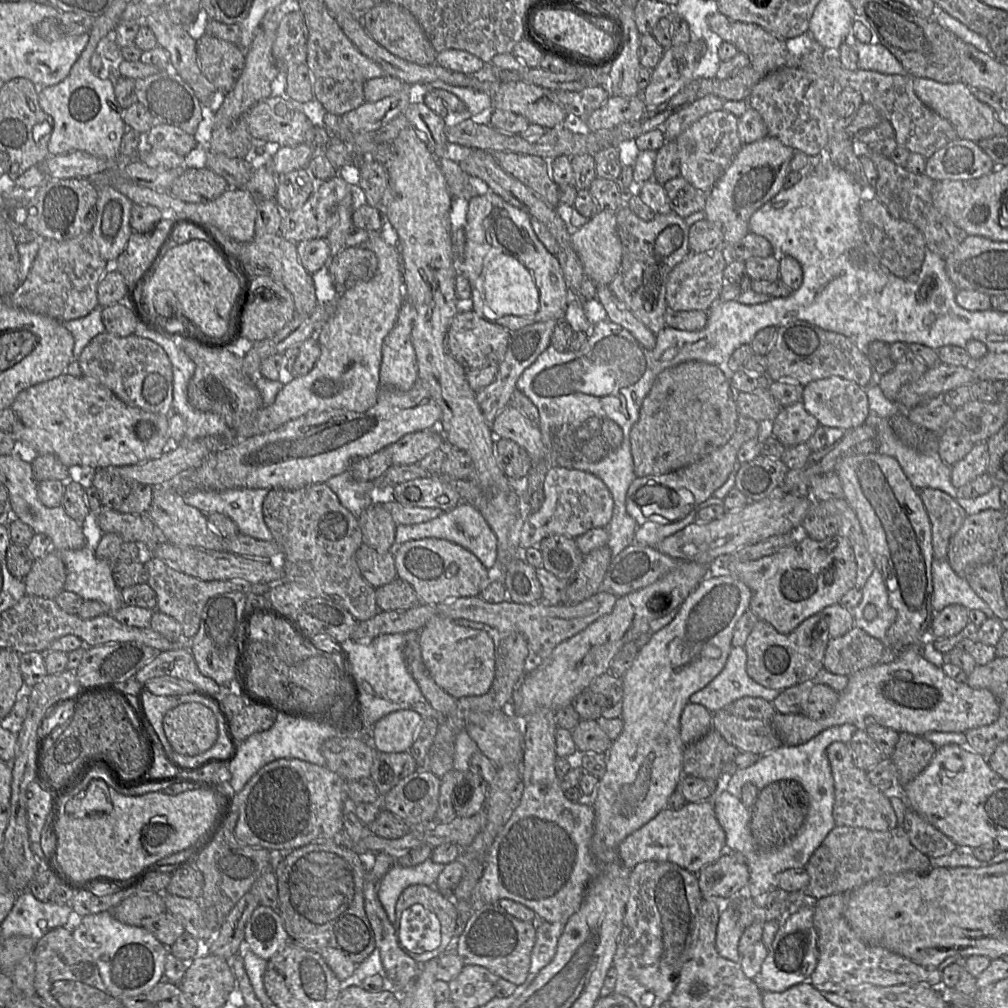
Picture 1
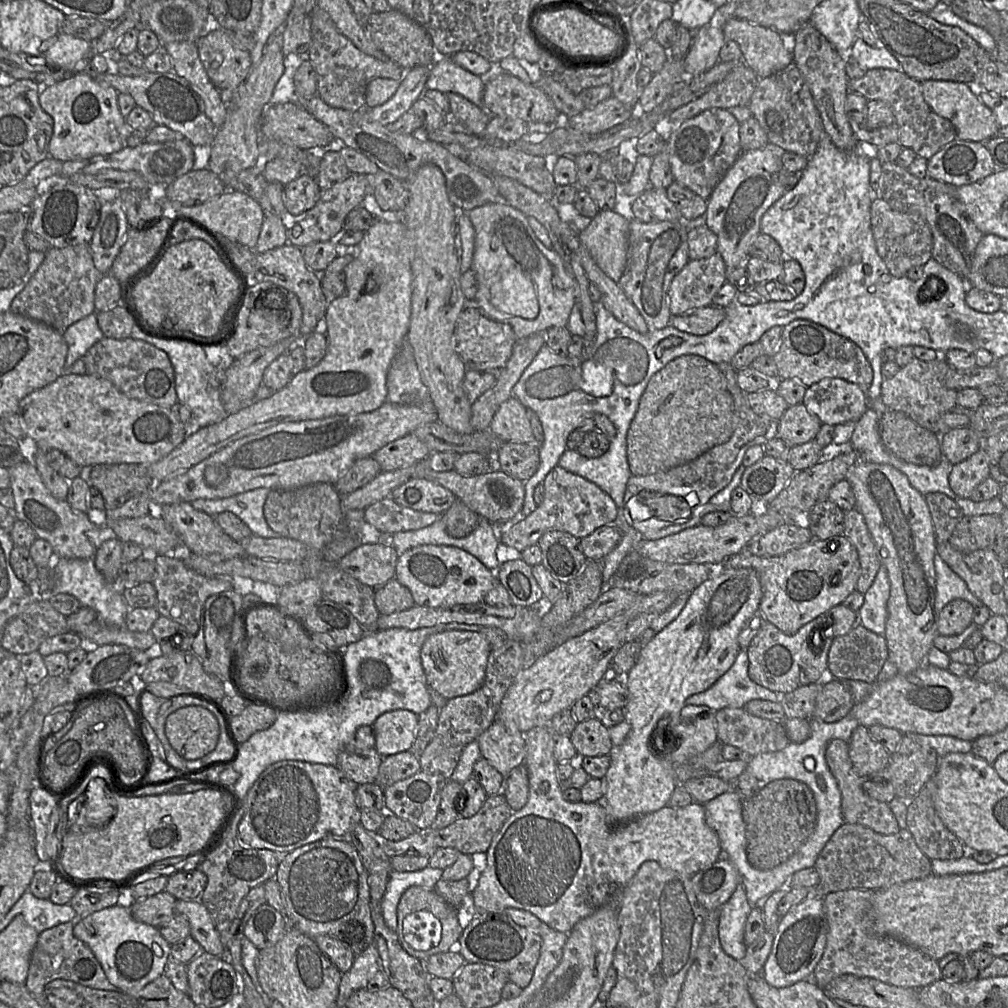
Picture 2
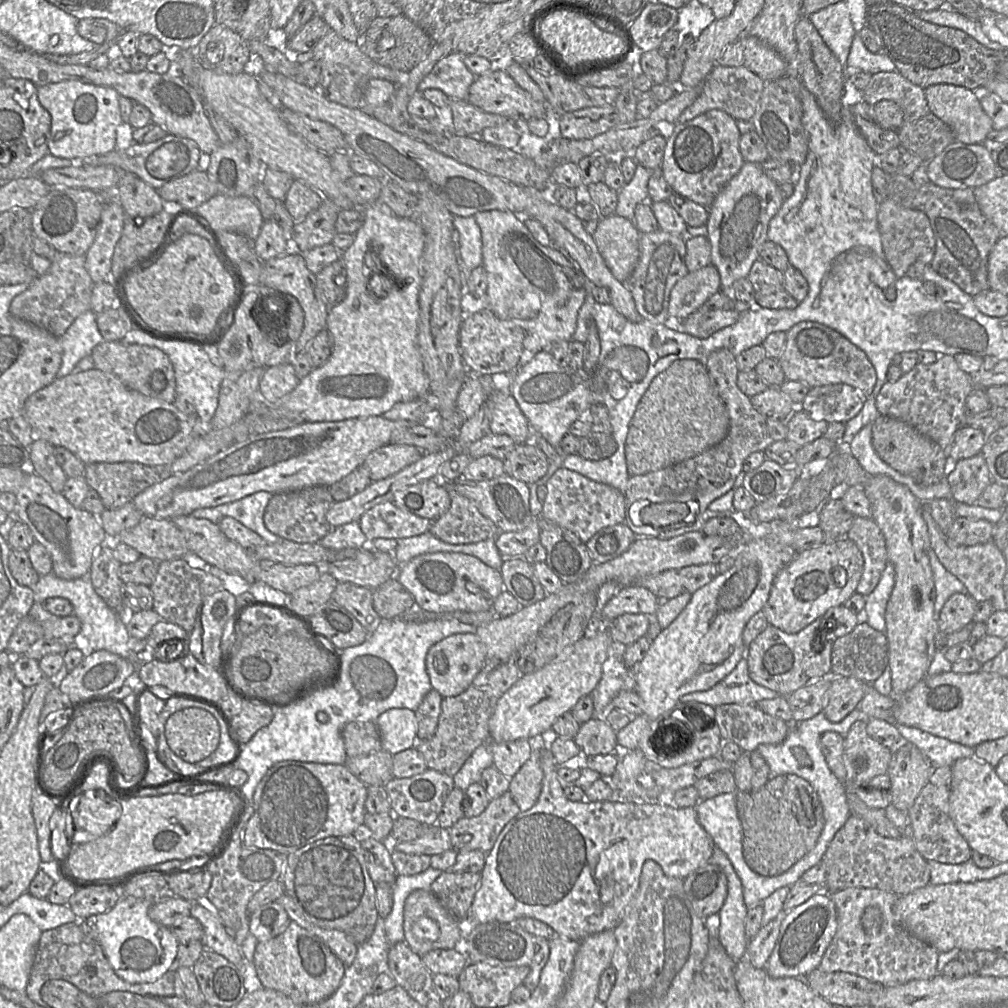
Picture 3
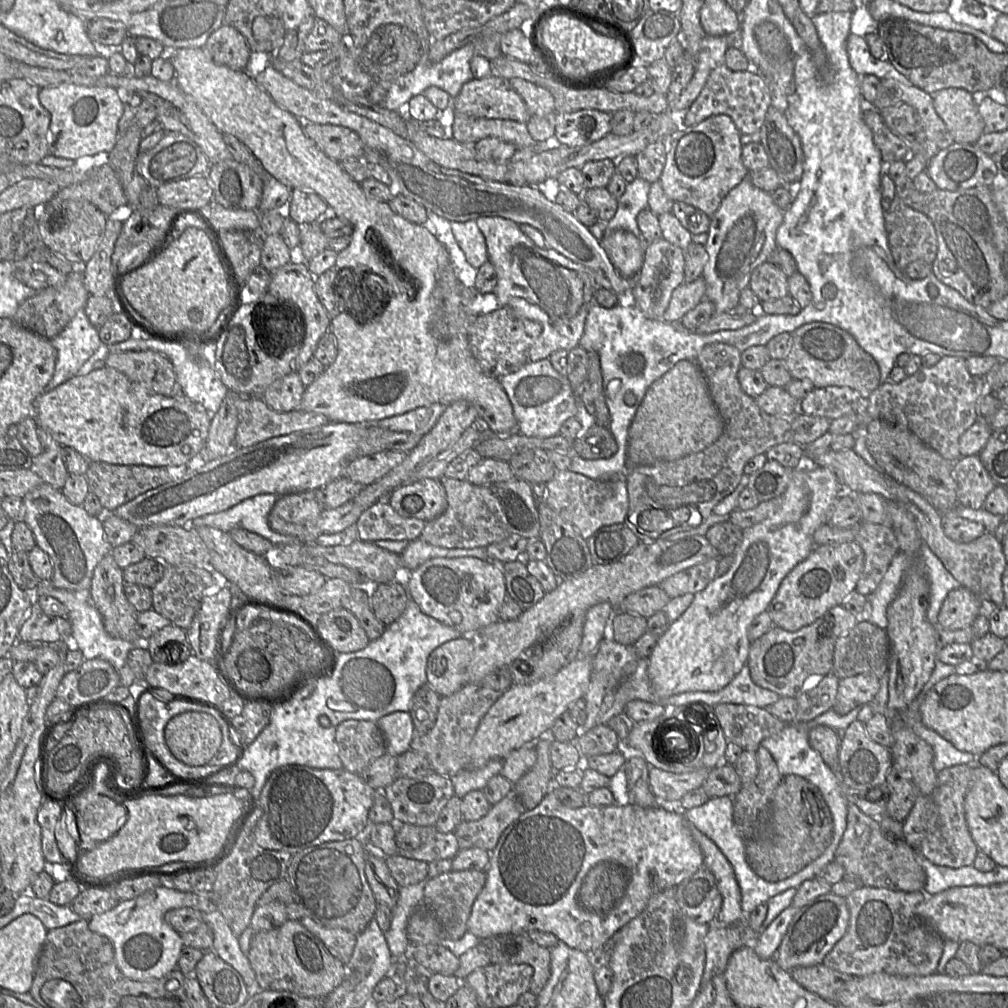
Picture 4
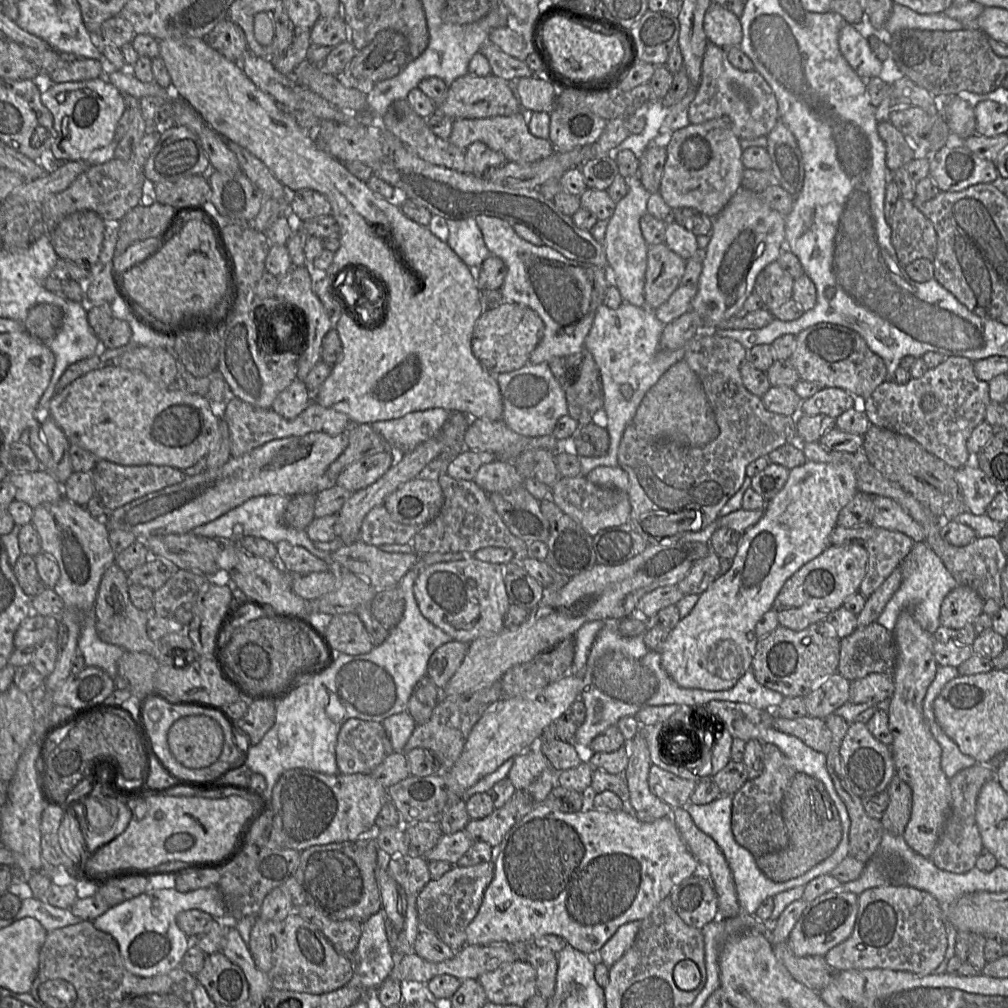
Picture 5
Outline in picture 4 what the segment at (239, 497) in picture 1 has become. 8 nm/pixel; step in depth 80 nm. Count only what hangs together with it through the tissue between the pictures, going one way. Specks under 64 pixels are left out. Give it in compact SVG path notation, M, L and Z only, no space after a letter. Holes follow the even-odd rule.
M259 494L222 512L198 517L188 526L209 526L227 533L242 528L268 539L274 546L304 545L297 537L270 528L268 516L278 498L274 494Z

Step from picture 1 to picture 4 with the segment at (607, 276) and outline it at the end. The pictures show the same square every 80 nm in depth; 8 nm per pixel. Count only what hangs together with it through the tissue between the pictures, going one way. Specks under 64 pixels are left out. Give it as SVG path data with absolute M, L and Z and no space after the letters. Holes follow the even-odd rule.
M615 230L605 234L601 244L621 276L636 277L643 265L645 241L629 231Z

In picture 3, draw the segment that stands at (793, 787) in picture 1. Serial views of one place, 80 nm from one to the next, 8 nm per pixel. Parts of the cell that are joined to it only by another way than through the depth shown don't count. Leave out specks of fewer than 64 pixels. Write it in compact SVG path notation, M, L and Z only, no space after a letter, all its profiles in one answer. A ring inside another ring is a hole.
M856 708L838 723L829 721L825 717L823 712L817 714L811 719L801 722L790 723L789 733L781 744L765 744L760 745L756 749L756 751L764 758L764 760L768 764L771 774L771 778L759 790L749 792L724 793L708 800L700 800L698 804L694 807L699 823L712 838L715 846L725 853L725 855L731 862L735 872L739 876L743 886L744 903L748 910L752 909L757 905L762 905L762 902L778 889L784 887L791 887L792 885L800 881L802 875L807 870L821 862L835 834L846 823L848 817L850 816L850 808L847 800L848 789L846 785L843 782L841 782L829 769L825 761L825 757L821 751L819 740L821 735L825 732L836 732L841 736L845 737L848 731L850 730L852 724L861 719L863 719L863 713L858 708ZM807 755L808 758L811 760L810 767L805 767L802 765L803 759L804 757L807 758Z

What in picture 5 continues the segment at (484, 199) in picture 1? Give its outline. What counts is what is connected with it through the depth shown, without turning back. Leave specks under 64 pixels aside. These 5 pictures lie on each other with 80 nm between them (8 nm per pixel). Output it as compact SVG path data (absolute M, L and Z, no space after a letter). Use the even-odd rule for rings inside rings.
M478 215L474 219L490 254L501 258L507 266L507 274L500 288L503 302L514 302L531 308L544 323L543 337L532 351L529 363L537 365L549 362L553 357L567 357L585 348L585 338L591 329L596 309L603 303L608 286L613 284L609 272L592 264L568 259L546 245L533 245L518 236L503 219L486 215Z

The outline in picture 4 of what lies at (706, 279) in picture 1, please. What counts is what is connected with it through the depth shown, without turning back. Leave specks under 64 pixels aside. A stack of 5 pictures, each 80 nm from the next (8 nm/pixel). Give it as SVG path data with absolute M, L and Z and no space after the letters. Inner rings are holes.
M702 275L692 282L683 282L671 295L662 320L670 324L678 324L681 318L695 308L704 298L706 283Z

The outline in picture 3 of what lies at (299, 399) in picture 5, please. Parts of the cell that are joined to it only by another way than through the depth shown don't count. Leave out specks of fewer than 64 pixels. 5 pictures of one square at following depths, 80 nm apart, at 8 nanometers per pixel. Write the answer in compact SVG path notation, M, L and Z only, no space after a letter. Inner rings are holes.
M290 362L267 367L260 379L259 396L269 403L275 403L291 392L298 382Z

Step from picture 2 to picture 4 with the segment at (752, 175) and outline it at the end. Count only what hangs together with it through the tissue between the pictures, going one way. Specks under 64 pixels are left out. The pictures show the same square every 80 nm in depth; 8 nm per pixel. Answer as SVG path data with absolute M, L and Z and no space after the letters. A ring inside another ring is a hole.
M745 178L724 197L711 219L708 241L704 245L709 258L702 272L706 283L705 299L714 303L716 312L731 311L739 304L740 293L749 287L753 270L766 262L770 253L777 247L776 234L783 222L784 213L774 203L771 193L754 186L749 178Z

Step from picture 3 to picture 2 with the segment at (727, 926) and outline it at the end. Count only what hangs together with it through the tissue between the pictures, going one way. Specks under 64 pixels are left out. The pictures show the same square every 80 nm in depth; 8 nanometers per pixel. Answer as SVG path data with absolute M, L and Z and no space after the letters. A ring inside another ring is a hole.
M740 882L729 900L718 911L720 945L728 956L739 962L746 953L744 930L752 906L747 900L744 885Z

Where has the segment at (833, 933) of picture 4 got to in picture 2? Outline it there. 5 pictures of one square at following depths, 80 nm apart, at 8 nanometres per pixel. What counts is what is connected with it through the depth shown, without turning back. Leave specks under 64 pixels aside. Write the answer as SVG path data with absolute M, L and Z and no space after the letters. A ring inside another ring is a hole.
M810 895L791 908L779 920L771 952L761 972L772 987L784 988L802 980L811 980L826 946L828 923L823 898Z

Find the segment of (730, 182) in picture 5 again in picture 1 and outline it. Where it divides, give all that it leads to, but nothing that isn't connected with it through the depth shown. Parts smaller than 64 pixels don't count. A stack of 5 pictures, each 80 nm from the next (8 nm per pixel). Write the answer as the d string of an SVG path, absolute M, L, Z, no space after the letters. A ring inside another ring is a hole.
M723 109L711 112L689 126L676 139L680 176L707 194L728 169L742 147L738 135L739 118Z

